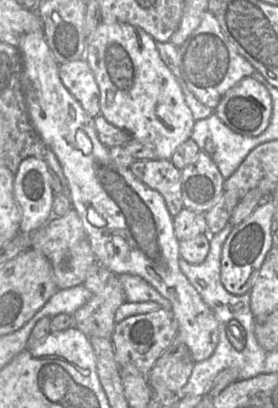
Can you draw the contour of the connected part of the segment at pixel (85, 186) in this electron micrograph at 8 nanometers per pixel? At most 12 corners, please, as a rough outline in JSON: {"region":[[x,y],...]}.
{"region":[[23,35],[30,120],[56,155],[96,258],[170,301],[192,359],[218,321],[179,267],[164,198],[119,166]]}

